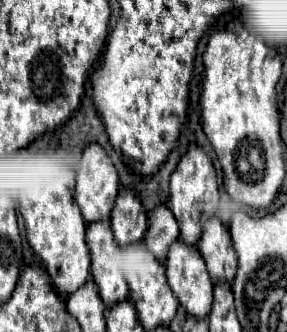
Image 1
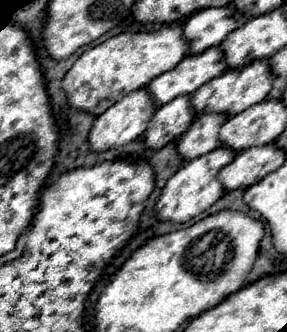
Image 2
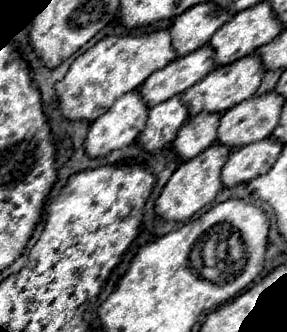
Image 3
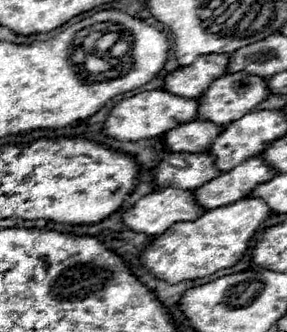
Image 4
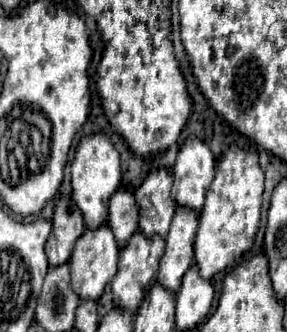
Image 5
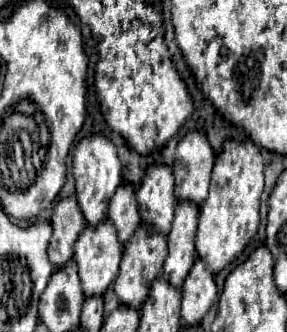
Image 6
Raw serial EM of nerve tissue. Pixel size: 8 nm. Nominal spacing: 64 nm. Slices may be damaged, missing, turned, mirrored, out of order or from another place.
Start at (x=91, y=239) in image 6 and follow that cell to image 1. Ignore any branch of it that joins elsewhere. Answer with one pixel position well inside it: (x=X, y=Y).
(x=188, y=279)

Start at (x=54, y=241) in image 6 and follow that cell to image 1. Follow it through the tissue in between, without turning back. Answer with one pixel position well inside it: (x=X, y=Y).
(x=217, y=255)

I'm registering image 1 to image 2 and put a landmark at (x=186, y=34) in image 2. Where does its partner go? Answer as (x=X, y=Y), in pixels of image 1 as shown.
(x=76, y=288)

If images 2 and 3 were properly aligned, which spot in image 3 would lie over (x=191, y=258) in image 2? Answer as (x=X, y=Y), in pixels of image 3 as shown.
(x=198, y=254)

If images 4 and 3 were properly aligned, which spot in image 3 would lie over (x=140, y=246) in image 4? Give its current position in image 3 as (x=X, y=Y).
(x=73, y=128)

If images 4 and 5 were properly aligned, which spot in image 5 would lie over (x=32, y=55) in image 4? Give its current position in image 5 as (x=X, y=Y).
(x=15, y=77)

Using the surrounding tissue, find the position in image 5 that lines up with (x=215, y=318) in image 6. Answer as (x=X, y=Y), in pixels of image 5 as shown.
(x=210, y=320)

